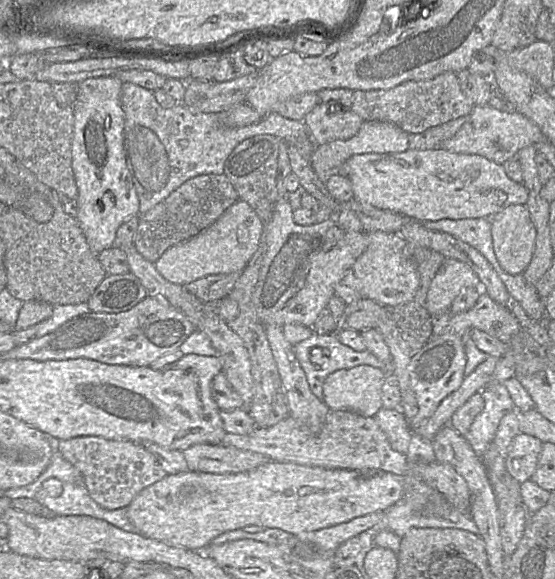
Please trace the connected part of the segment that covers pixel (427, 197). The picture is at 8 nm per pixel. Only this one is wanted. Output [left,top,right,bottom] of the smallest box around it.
[345,148,528,221]

